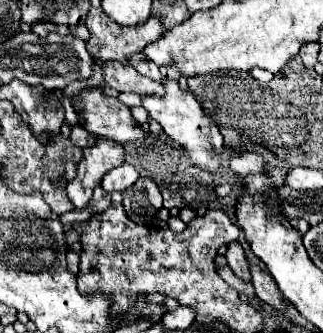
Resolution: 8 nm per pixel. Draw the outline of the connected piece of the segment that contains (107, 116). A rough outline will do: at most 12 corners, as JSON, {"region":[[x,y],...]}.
{"region":[[100,89],[84,91],[74,107],[84,127],[118,143],[150,135],[128,105]]}

